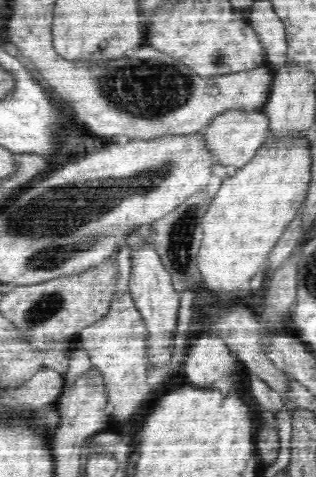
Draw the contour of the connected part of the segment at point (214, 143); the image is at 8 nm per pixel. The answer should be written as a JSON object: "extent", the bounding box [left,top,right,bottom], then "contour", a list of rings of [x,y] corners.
{"extent":[201,110,270,167],"contour":[[[227,110],[217,114],[203,129],[201,137],[208,153],[224,166],[243,167],[268,140],[270,133],[269,118],[260,110]]]}

